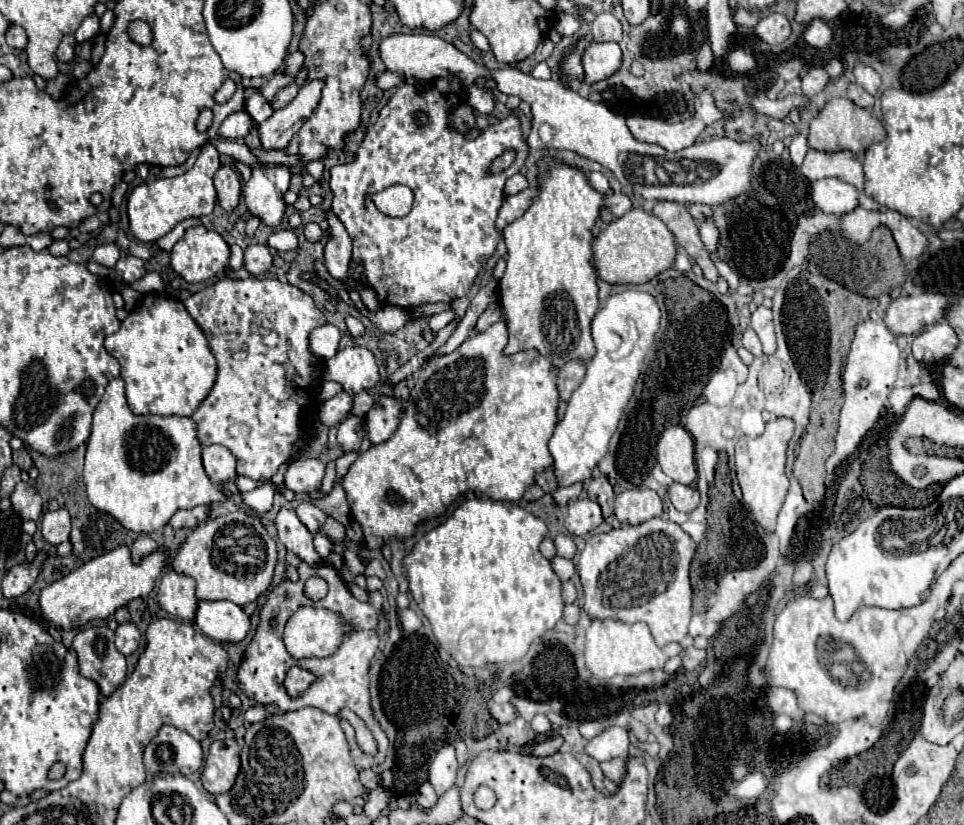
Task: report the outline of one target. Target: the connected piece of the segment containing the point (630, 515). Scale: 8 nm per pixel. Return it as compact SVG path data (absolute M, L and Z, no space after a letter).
M654 489L622 491L614 501L614 515L620 523L638 525L662 515L662 501Z

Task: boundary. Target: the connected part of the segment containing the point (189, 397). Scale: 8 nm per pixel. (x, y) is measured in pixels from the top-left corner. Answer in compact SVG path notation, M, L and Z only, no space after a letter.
M148 293L140 307L130 311L130 315L122 321L122 327L108 335L106 351L114 355L122 367L122 381L126 383L126 399L134 415L186 415L192 417L192 413L200 407L202 399L210 393L210 387L214 387L216 379L216 359L206 343L204 331L194 323L186 307L180 299L172 299L166 295Z

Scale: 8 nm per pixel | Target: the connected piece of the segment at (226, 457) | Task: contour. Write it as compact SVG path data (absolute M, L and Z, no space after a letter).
M222 445L202 447L202 461L204 461L204 469L206 469L210 481L216 485L236 477L236 459Z

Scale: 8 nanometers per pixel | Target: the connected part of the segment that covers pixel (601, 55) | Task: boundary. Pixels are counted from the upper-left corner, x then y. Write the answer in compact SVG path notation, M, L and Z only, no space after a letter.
M590 41L584 47L582 53L582 67L584 67L584 75L582 75L582 83L596 83L602 81L606 77L610 77L612 73L616 73L620 69L622 63L622 53L618 43L598 43L598 41Z

